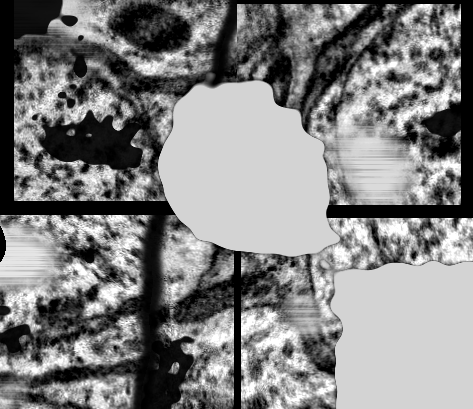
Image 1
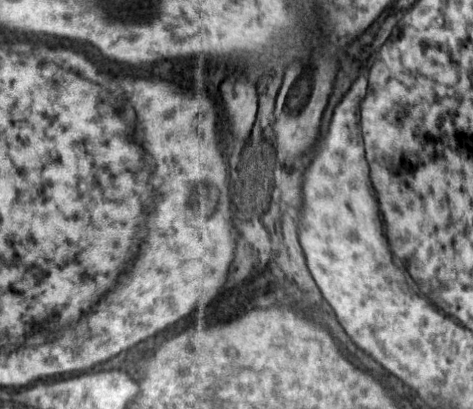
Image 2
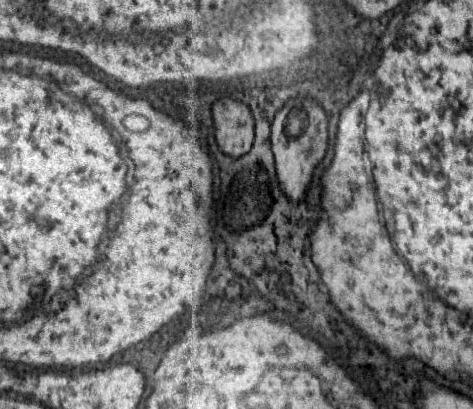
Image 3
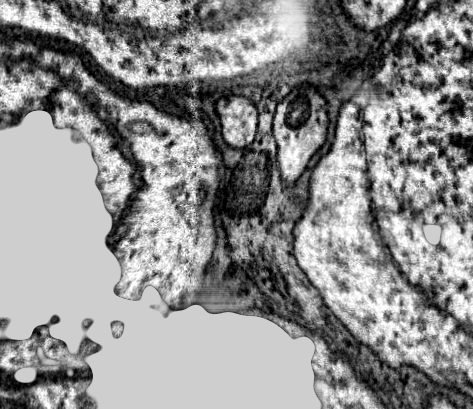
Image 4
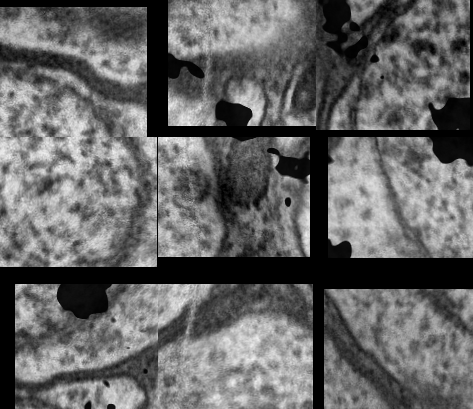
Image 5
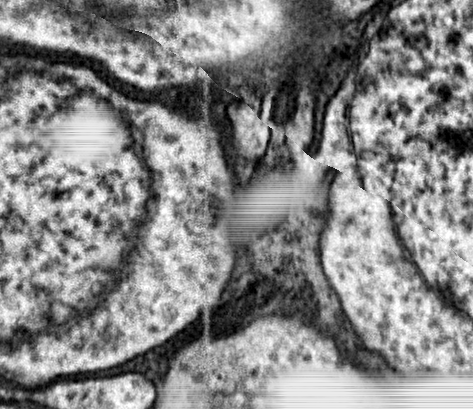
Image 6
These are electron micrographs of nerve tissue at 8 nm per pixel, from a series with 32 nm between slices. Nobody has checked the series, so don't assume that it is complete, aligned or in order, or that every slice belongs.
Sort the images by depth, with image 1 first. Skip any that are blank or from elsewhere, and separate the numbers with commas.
1, 2, 5, 6, 4, 3

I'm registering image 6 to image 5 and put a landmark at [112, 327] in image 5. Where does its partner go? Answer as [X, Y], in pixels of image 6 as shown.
[112, 325]

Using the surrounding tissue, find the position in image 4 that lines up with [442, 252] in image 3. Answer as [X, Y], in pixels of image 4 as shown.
[441, 262]

